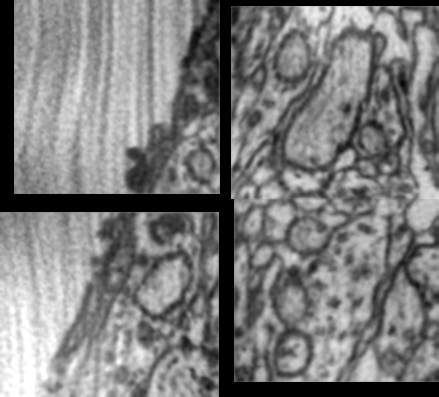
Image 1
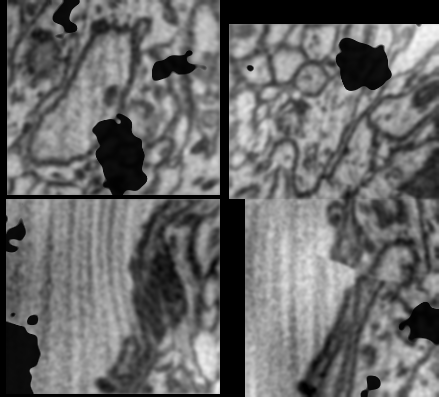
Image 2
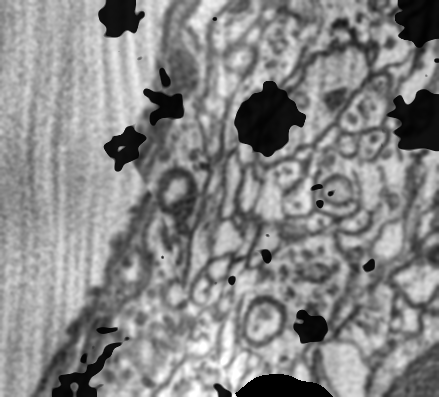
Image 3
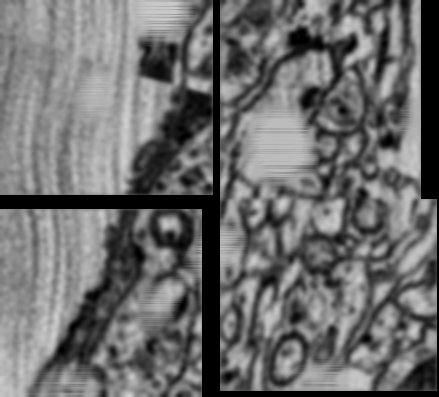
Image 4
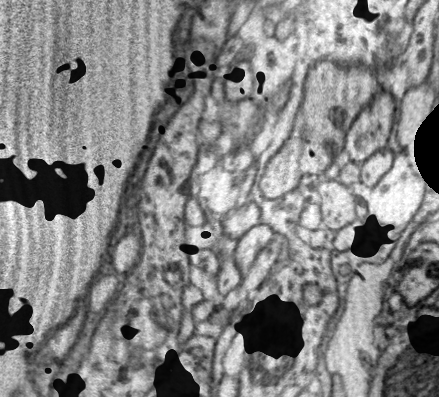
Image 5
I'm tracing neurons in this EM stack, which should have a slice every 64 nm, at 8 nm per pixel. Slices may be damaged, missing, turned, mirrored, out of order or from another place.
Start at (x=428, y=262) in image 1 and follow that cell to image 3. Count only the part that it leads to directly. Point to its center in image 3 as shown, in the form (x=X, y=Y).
(x=437, y=257)

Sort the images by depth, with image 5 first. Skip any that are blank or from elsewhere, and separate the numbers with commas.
5, 3, 4, 2, 1

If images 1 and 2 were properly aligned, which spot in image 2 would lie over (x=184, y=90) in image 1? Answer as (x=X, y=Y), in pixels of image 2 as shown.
(x=141, y=283)

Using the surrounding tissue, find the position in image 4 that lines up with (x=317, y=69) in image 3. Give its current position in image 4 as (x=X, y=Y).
(x=281, y=76)

